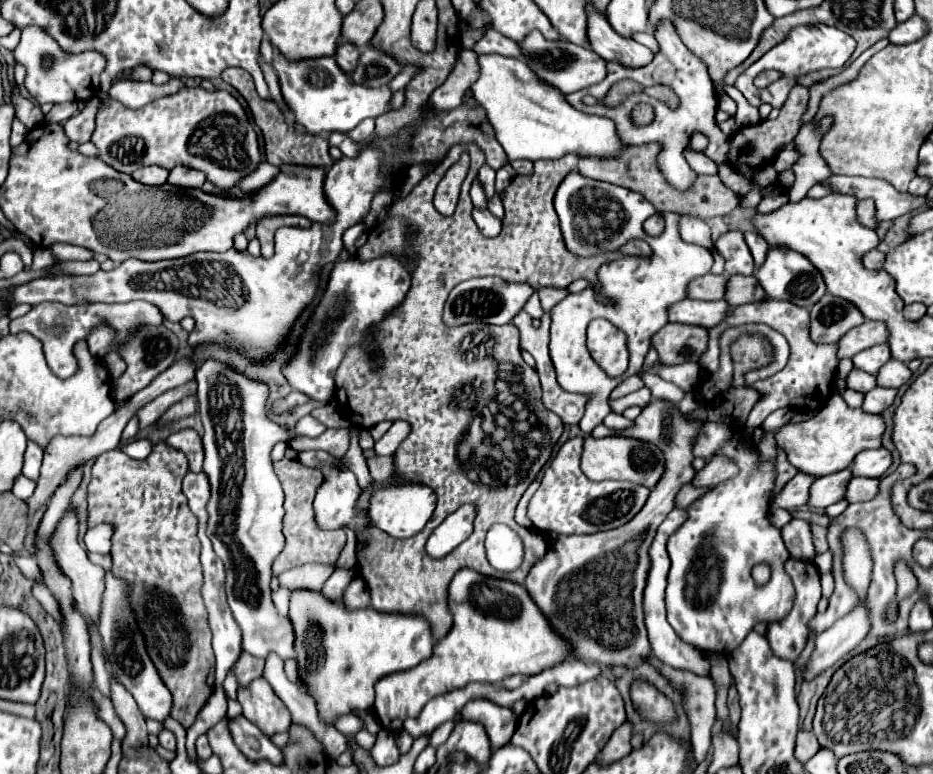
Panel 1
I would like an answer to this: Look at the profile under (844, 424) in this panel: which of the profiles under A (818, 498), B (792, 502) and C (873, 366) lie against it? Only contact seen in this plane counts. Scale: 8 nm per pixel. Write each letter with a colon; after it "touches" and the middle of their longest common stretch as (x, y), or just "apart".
A: touches (834, 472)
B: touches (808, 474)
C: apart

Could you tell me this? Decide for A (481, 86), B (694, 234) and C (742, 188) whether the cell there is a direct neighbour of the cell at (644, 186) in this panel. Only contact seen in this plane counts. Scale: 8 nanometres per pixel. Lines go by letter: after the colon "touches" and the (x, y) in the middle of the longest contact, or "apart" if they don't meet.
A: touches (604, 159)
B: touches (694, 217)
C: touches (727, 186)

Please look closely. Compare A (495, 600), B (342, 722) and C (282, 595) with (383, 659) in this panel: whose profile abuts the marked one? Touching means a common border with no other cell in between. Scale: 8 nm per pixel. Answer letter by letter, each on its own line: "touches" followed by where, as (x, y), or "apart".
A: touches (399, 671)
B: touches (340, 714)
C: touches (289, 601)

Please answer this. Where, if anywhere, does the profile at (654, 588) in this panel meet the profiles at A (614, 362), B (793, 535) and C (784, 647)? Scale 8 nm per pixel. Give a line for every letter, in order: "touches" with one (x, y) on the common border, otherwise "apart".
A: apart
B: apart
C: apart

